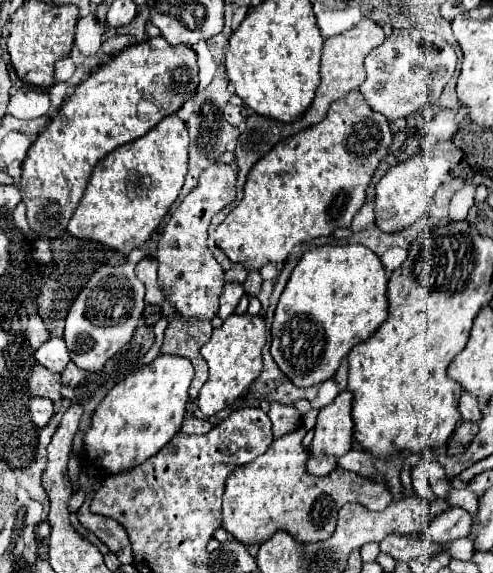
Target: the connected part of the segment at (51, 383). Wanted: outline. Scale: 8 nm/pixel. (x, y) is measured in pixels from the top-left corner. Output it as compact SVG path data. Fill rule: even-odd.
M35 364L31 370L31 380L29 380L29 394L39 396L39 398L49 398L53 402L61 402L61 374L55 374L47 370L41 364Z

